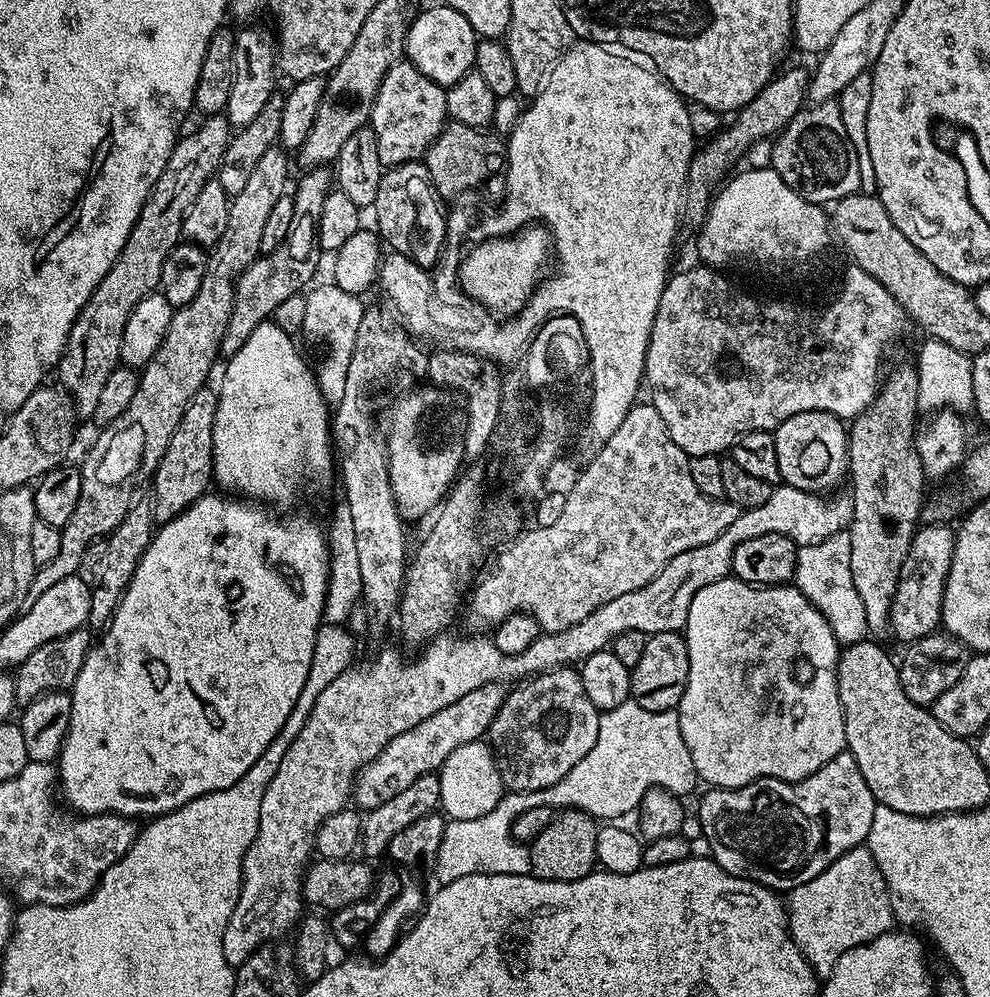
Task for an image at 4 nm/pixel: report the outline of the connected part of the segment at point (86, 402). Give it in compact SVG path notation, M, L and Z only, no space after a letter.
M224 114L209 116L203 123L204 125L197 132L177 139L174 150L166 162L166 170L162 170L158 182L152 188L152 193L146 198L146 202L138 214L138 222L134 222L134 230L130 230L126 242L120 245L118 258L112 261L106 278L102 278L102 282L94 289L86 306L82 306L82 310L70 330L64 353L58 365L58 373L60 372L58 384L63 391L68 393L77 417L91 418L94 414L94 408L98 403L98 398L101 397L102 389L105 388L106 380L120 364L122 330L126 330L126 318L130 318L134 306L138 306L138 302L142 302L142 298L146 298L159 289L162 262L166 262L170 250L174 250L182 240L180 227L184 221L184 211L192 205L194 198L198 198L198 190L202 190L202 186L206 186L206 182L217 175L220 160L224 157L224 151L230 139L228 117Z

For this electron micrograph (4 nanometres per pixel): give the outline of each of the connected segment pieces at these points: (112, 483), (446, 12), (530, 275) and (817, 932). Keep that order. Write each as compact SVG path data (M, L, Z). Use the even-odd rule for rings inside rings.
M273 146L262 154L258 166L250 173L250 178L241 192L231 197L228 213L230 219L226 222L226 230L222 238L208 252L208 265L206 266L206 278L202 278L202 286L198 294L186 306L175 309L170 318L170 330L166 330L166 338L162 338L162 346L158 346L158 354L150 358L150 362L139 373L139 384L133 400L126 410L118 418L114 418L108 425L101 427L98 434L100 437L92 444L84 464L79 465L80 477L82 478L82 494L78 494L78 506L74 514L70 514L70 522L60 529L62 546L58 550L58 558L51 562L39 565L32 576L30 590L26 590L25 605L38 601L50 586L57 585L64 578L76 575L78 562L82 562L82 554L94 543L95 540L107 538L112 531L126 518L126 514L132 509L136 491L140 484L147 485L156 474L158 462L162 462L162 454L166 454L166 446L170 446L170 434L178 430L178 422L182 422L182 413L190 403L190 398L198 394L198 390L209 383L208 371L212 363L218 360L220 350L220 339L227 330L230 322L230 314L234 310L234 294L238 278L252 263L261 255L262 230L270 219L270 210L286 194L284 188L288 184L288 156L289 153L283 147Z
M441 6L441 8L428 8L425 12L424 9L417 11L404 43L404 50L406 59L419 72L447 89L462 79L467 72L473 71L477 43L478 37L470 22L466 22L466 18L458 14L458 10Z
M529 226L510 236L482 241L463 253L459 269L460 288L497 317L515 318L541 283L553 248L552 237L543 226Z
M861 846L842 854L818 878L810 878L802 886L793 888L786 896L786 911L788 913L788 933L798 950L812 967L817 977L827 978L834 962L846 954L854 946L862 946L883 935L893 927L894 917L890 906L890 894L874 858L867 846Z

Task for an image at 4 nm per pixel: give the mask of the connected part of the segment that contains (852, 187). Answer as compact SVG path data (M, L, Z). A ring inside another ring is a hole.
M835 100L800 109L800 113L775 137L771 168L790 190L821 206L831 205L860 191L854 146L850 146L850 137L846 134L846 126L842 126L842 114Z

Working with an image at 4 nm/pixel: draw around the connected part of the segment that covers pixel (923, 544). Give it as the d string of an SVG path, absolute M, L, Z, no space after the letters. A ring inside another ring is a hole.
M928 522L917 527L912 535L906 558L902 562L898 590L894 590L894 602L890 606L893 637L897 636L898 639L904 640L903 642L911 642L918 638L926 638L941 627L940 611L944 597L944 582L948 579L955 545L955 531L947 523Z

